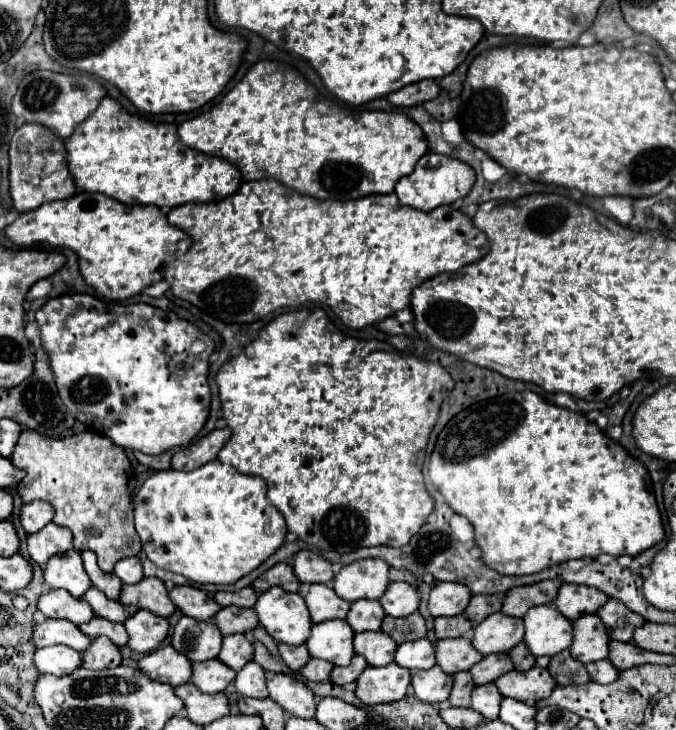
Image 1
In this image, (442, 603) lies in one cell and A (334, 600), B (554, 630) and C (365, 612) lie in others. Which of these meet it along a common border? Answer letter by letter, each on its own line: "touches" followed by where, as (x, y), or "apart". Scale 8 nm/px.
A: apart
B: apart
C: apart

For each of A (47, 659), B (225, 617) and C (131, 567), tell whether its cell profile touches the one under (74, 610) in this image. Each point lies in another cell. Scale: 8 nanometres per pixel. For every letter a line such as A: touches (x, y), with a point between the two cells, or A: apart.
A: apart
B: apart
C: apart

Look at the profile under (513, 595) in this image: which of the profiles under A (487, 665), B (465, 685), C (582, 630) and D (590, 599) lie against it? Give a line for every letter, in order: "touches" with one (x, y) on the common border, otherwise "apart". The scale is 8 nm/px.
A: apart
B: apart
C: apart
D: touches (556, 592)

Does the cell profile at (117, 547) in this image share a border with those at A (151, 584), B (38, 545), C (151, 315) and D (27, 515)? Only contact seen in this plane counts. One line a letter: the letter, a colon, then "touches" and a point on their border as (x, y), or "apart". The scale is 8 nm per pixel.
A: apart
B: touches (68, 530)
C: touches (108, 438)
D: touches (46, 502)

